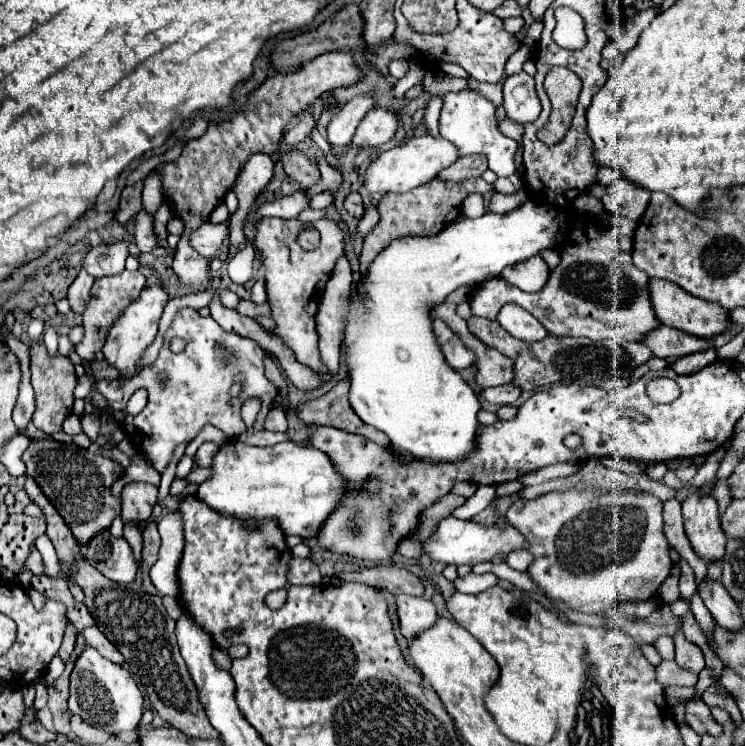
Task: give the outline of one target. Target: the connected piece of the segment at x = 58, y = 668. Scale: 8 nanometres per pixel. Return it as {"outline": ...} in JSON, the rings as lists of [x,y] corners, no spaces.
{"outline":[[[54,655],[54,659],[52,659],[50,665],[48,665],[48,671],[46,671],[46,675],[44,675],[46,683],[56,681],[62,671],[64,671],[64,661],[60,661],[60,655]]]}

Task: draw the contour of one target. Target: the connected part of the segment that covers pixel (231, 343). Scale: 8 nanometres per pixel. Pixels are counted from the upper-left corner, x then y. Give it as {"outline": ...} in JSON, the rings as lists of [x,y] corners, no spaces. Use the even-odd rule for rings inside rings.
{"outline":[[[182,309],[174,317],[172,327],[166,331],[160,355],[150,369],[142,369],[138,377],[128,383],[102,379],[98,381],[98,391],[116,411],[126,409],[126,403],[136,389],[144,387],[148,391],[148,405],[144,411],[134,417],[126,415],[124,419],[140,431],[138,435],[134,433],[134,441],[140,441],[136,445],[142,447],[138,451],[148,453],[156,471],[162,473],[172,461],[176,447],[194,441],[204,425],[218,427],[228,439],[240,437],[246,431],[240,419],[240,407],[248,397],[260,397],[264,401],[254,423],[256,431],[264,429],[264,419],[278,397],[278,387],[266,379],[264,355],[266,351],[254,341],[224,331],[212,317],[202,317],[194,309]],[[172,337],[186,341],[186,349],[182,353],[170,351]]]}

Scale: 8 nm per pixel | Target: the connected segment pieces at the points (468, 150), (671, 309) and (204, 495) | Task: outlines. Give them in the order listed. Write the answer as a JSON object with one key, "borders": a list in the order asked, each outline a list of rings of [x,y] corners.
{"borders":[[[[472,89],[458,91],[458,93],[446,93],[442,113],[440,113],[440,135],[442,135],[442,139],[446,139],[446,141],[454,143],[454,147],[458,147],[460,157],[482,153],[482,155],[486,155],[486,159],[490,161],[490,169],[498,177],[508,177],[516,171],[514,155],[518,151],[518,143],[514,139],[504,137],[498,131],[498,121],[496,121],[494,111],[496,111],[496,107]]],[[[650,279],[650,303],[654,307],[654,313],[662,325],[670,325],[678,331],[696,335],[696,337],[712,337],[726,329],[728,323],[728,311],[718,307],[716,303],[706,303],[702,299],[694,299],[694,295],[686,295],[682,287],[676,283],[664,281],[664,279]]],[[[240,441],[222,445],[212,463],[212,477],[198,487],[198,499],[222,515],[232,515],[242,521],[252,519],[276,519],[284,535],[300,535],[302,539],[312,539],[320,535],[322,523],[332,515],[348,495],[350,483],[338,475],[334,463],[324,451],[314,447],[300,447],[292,441],[278,443],[274,447],[252,447]]]]}

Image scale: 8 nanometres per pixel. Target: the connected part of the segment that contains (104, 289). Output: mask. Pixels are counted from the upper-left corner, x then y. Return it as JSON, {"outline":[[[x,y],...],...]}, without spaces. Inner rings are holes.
{"outline":[[[124,269],[122,273],[118,273],[114,277],[102,277],[102,279],[94,281],[90,303],[88,303],[86,311],[82,313],[84,341],[76,345],[76,353],[82,359],[88,359],[88,361],[94,359],[94,353],[104,347],[104,339],[106,339],[110,327],[116,323],[116,319],[122,315],[122,311],[140,295],[144,285],[146,285],[146,277],[140,271],[128,271],[128,269]]]}

